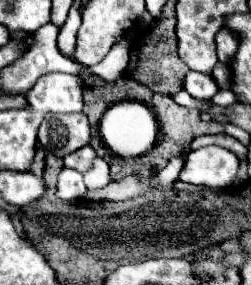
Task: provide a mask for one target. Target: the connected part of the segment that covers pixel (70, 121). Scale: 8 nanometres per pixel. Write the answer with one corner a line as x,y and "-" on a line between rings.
46,114
40,130
40,144
52,154
64,158
66,154
76,152
86,146
90,140
90,124
86,114

